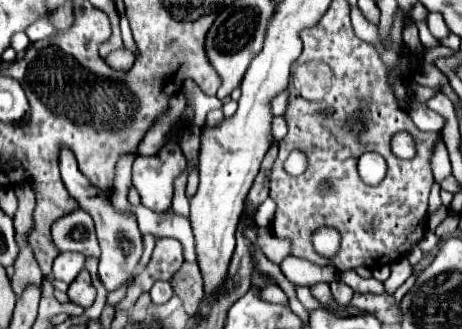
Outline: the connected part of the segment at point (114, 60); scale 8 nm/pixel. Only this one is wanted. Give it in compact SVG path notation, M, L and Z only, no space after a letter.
M121 47L121 49L117 49L117 51L111 51L105 61L107 61L113 69L129 69L129 65L133 65L133 61L135 61L135 55L133 55L127 47Z

